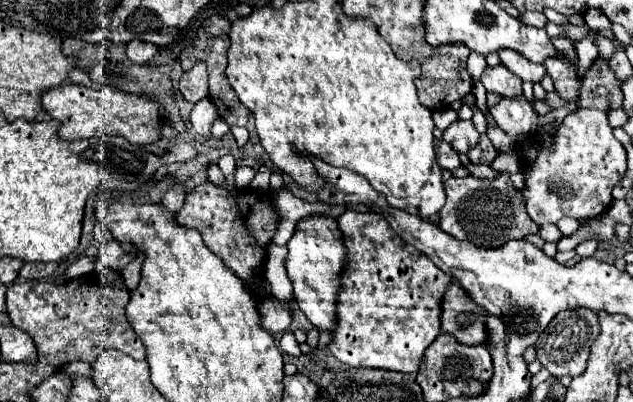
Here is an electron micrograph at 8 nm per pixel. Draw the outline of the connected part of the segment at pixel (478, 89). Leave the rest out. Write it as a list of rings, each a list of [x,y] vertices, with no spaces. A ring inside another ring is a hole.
[[[480,81],[473,83],[472,93],[476,98],[476,105],[483,114],[489,113],[489,107],[486,104],[487,91]]]

